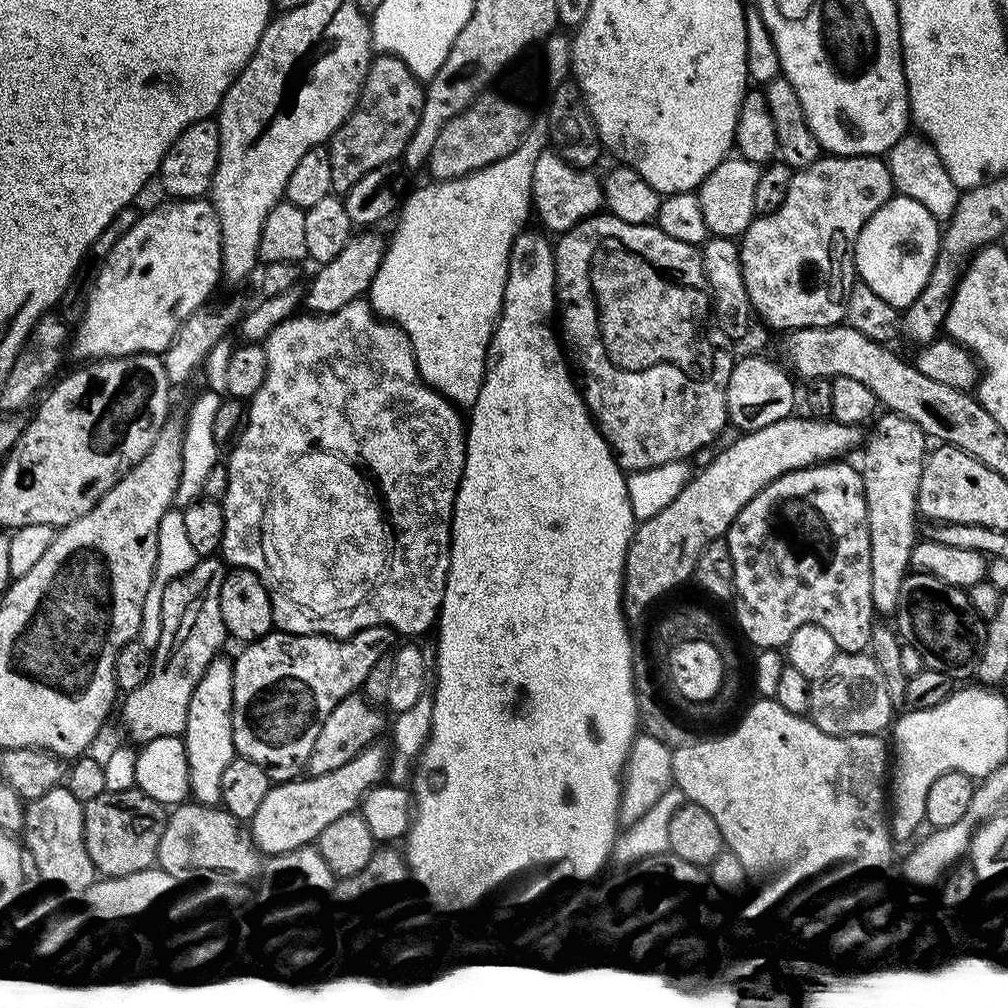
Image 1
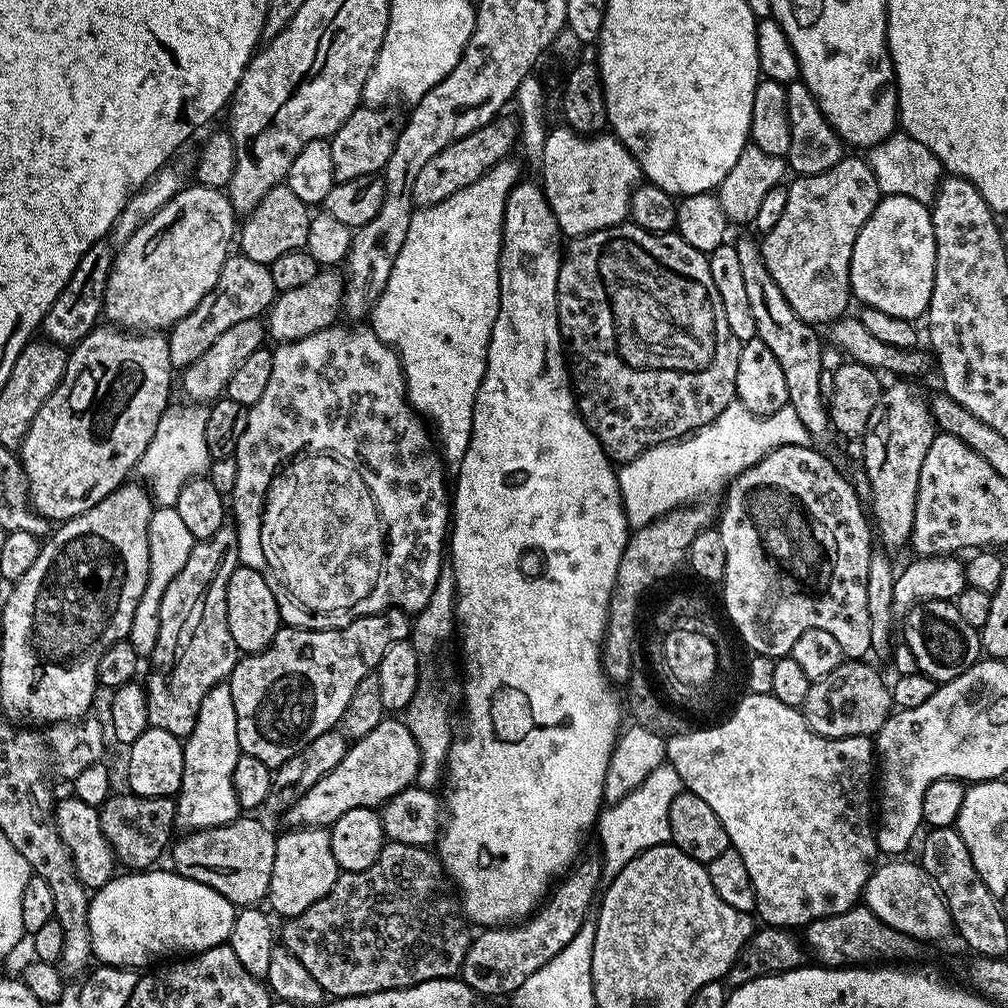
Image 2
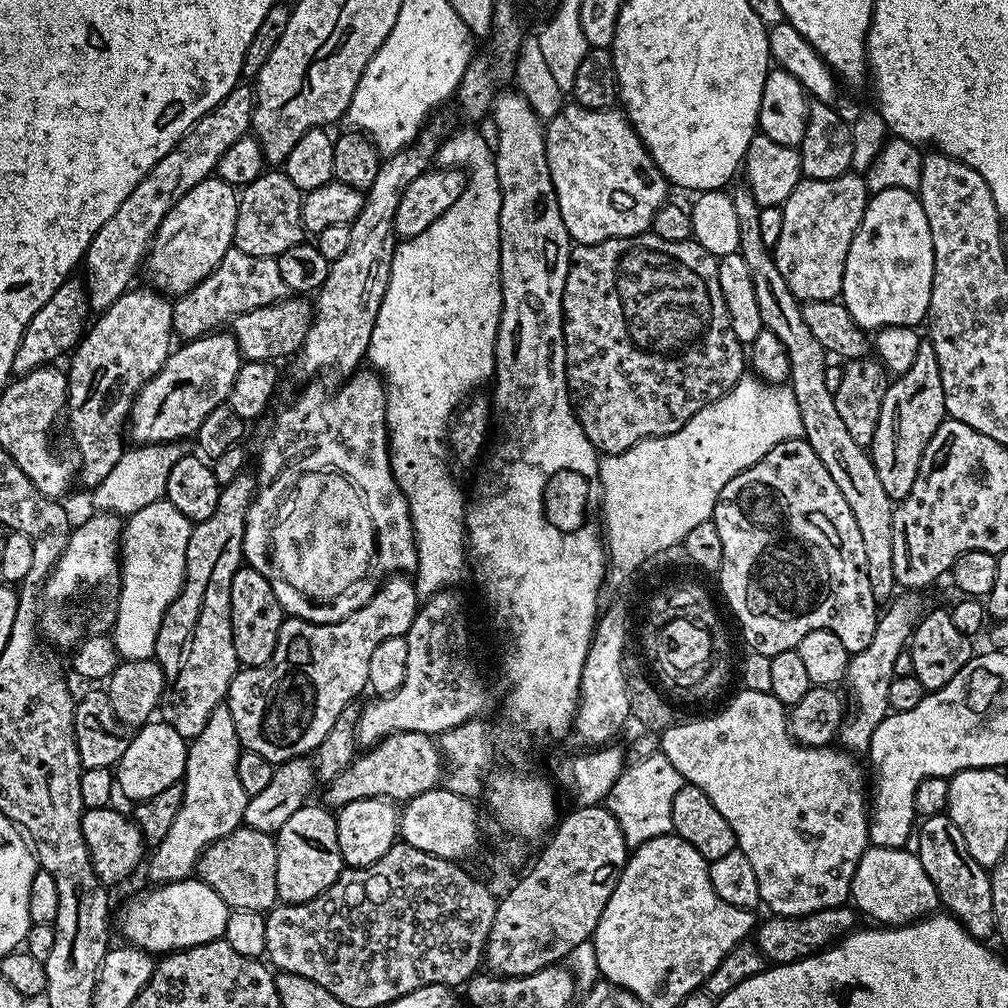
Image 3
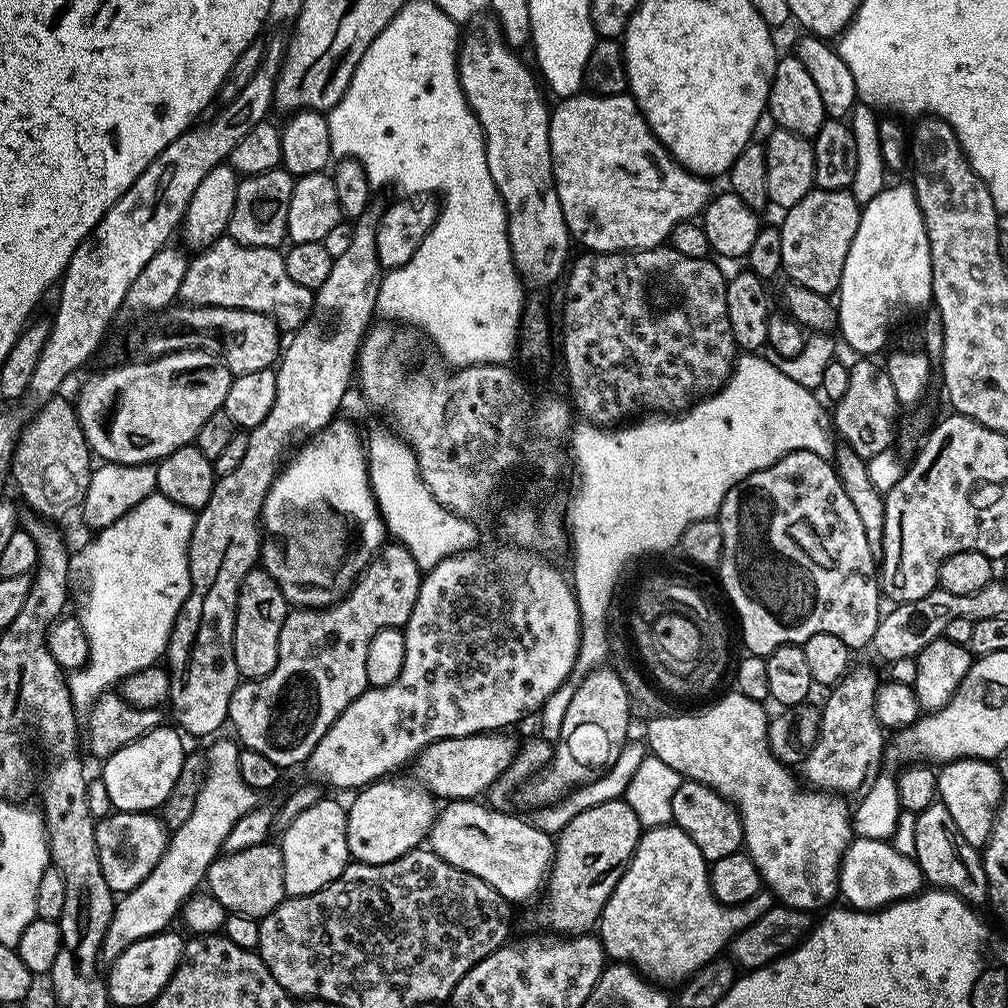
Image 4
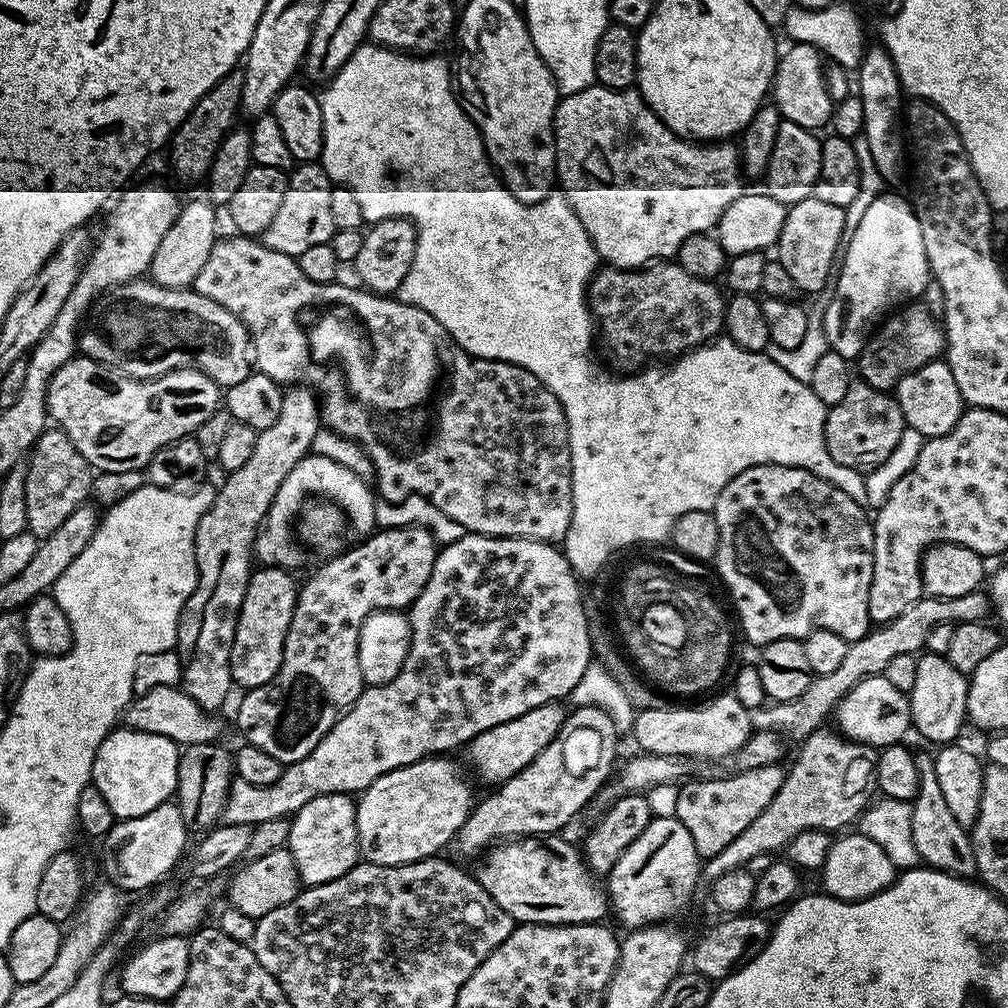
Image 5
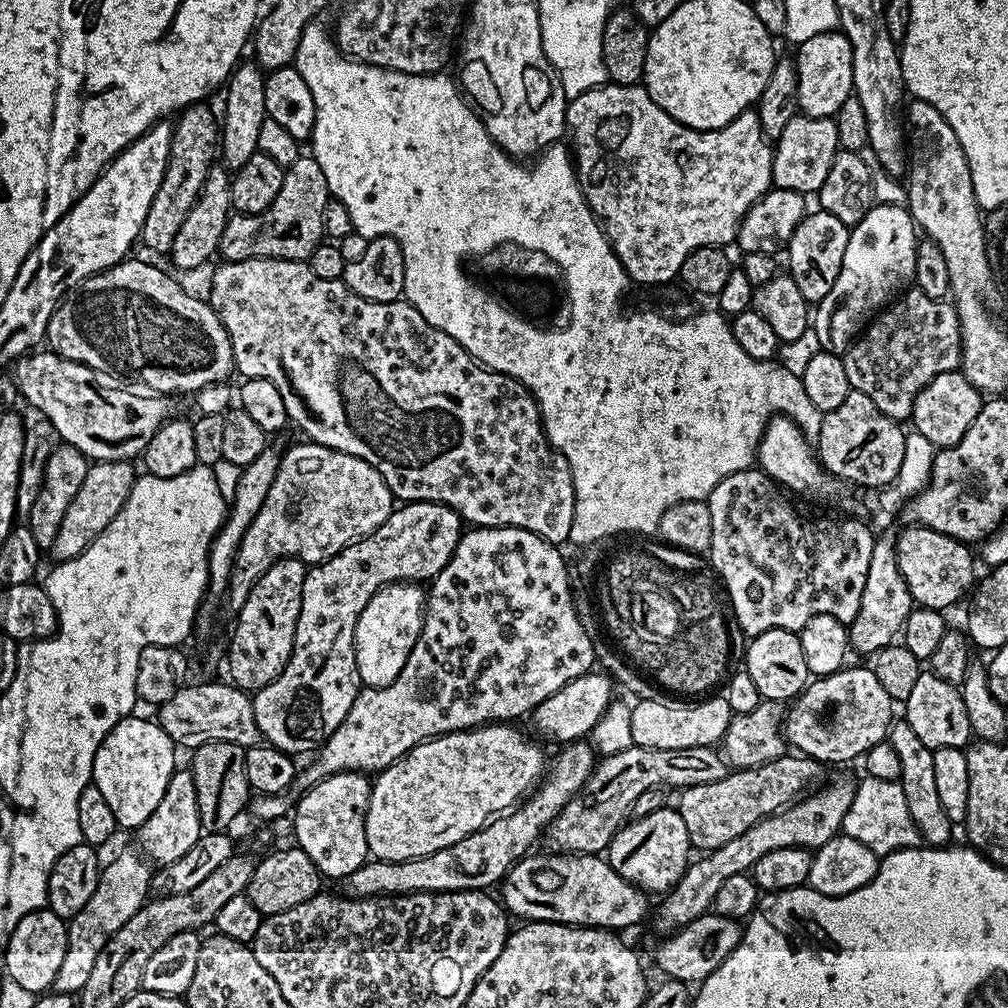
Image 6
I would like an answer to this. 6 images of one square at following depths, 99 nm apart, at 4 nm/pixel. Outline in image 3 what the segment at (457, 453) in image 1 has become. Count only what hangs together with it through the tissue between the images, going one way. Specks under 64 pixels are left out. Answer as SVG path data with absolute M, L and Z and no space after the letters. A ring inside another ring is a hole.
M357 370L347 377L348 380L336 393L331 396L320 384L312 384L300 392L300 397L293 404L288 404L276 416L272 429L264 436L260 444L260 457L256 460L254 475L256 477L256 496L252 499L252 505L246 518L246 530L242 538L242 550L247 567L258 570L270 582L274 594L280 605L284 607L289 617L309 620L315 624L333 624L342 618L346 618L354 610L362 607L365 600L372 597L373 589L364 588L360 596L345 594L335 600L317 602L310 597L303 596L294 586L280 576L280 571L273 563L272 554L272 524L280 496L276 494L280 484L276 481L276 472L285 468L288 472L305 473L314 472L317 469L335 470L346 476L355 484L357 490L364 498L366 510L376 533L376 551L374 564L380 567L384 574L408 574L416 567L416 535L412 529L412 519L406 498L398 486L398 482L392 473L392 458L388 447L388 423L386 422L386 385L375 371Z

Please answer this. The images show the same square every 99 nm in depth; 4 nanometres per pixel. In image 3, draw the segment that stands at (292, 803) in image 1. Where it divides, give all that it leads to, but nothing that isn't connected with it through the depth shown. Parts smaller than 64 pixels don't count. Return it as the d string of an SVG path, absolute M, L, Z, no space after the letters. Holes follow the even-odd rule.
M395 732L361 751L342 774L331 780L323 789L323 803L329 809L339 810L350 802L366 798L403 802L437 787L441 780L442 753L437 741L421 732Z

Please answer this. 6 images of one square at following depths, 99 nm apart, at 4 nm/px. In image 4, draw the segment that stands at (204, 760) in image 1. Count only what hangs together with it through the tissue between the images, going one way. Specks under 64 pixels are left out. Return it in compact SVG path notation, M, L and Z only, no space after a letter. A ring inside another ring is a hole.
M220 739L209 743L213 744L206 751L208 771L204 774L204 785L202 790L198 790L198 802L194 802L190 818L186 818L182 826L171 829L168 849L162 858L158 858L158 866L154 866L154 870L134 886L134 890L123 893L115 901L110 926L100 947L101 961L116 960L126 946L169 931L173 927L172 919L181 915L184 905L197 895L199 888L196 887L205 883L208 867L221 855L230 830L234 830L234 822L258 807L258 793L242 782L242 773L238 771L241 745L235 739Z

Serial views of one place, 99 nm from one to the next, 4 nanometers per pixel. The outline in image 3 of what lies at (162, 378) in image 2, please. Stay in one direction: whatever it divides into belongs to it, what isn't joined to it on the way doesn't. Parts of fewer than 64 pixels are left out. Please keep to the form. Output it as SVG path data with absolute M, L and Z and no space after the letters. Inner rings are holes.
M133 287L124 292L114 303L99 313L100 316L91 321L90 327L80 337L80 343L71 353L72 365L67 365L68 402L66 420L72 431L72 440L80 447L80 456L84 459L84 469L79 469L78 476L84 479L88 490L98 487L110 473L115 463L122 458L126 449L126 425L130 420L132 403L140 393L147 380L160 372L173 351L174 333L172 330L173 301L167 295L153 290L151 287Z

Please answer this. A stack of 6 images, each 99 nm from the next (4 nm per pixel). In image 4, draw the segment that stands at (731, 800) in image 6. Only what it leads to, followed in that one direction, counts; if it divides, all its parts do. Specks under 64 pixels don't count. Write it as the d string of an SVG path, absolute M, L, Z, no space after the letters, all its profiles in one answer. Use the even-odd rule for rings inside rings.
M685 779L674 791L671 823L688 835L690 842L698 846L704 859L709 862L741 851L744 843L744 828L740 825L736 805L728 797L721 796L696 780Z

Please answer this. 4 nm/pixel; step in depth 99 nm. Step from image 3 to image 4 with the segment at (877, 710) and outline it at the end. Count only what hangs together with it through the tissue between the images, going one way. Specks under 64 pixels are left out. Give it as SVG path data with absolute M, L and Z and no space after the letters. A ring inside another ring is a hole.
M853 667L844 679L829 691L832 693L829 694L828 701L822 704L820 733L816 744L808 751L802 765L805 776L803 779L811 787L822 792L839 794L845 798L863 793L876 781L877 776L881 775L880 762L884 758L884 736L886 736L885 729L876 721L876 692L880 689L881 677L876 677L876 672L872 668L855 668Z

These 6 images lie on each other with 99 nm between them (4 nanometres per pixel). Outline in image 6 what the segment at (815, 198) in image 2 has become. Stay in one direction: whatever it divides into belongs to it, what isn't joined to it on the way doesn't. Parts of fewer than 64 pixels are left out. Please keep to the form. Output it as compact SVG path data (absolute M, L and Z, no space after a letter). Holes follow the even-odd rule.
M823 210L815 211L809 211L802 218L802 222L798 222L786 245L787 271L794 278L794 282L798 282L798 291L802 293L802 298L806 298L812 306L826 298L826 294L830 294L834 287L838 270L842 270L842 254L846 254L846 242L850 231L849 225L838 222L834 214Z

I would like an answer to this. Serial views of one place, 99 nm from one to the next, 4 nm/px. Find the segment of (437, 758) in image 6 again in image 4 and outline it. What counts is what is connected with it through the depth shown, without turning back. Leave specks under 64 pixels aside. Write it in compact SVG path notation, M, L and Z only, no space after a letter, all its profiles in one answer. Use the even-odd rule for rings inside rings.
M385 778L359 789L355 793L356 801L347 805L348 821L346 822L346 842L348 855L353 861L361 864L385 864L402 858L407 852L413 852L427 841L432 824L436 820L438 811L437 797L419 783L407 784L400 778Z

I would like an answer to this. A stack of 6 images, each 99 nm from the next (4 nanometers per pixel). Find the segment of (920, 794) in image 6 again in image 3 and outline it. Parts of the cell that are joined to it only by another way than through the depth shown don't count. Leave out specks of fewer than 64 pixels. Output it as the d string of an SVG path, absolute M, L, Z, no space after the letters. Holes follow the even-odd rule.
M946 814L926 816L919 821L918 855L930 880L937 888L939 903L947 909L975 940L987 941L996 931L992 909L992 878L989 869L983 868L970 855L962 830Z

